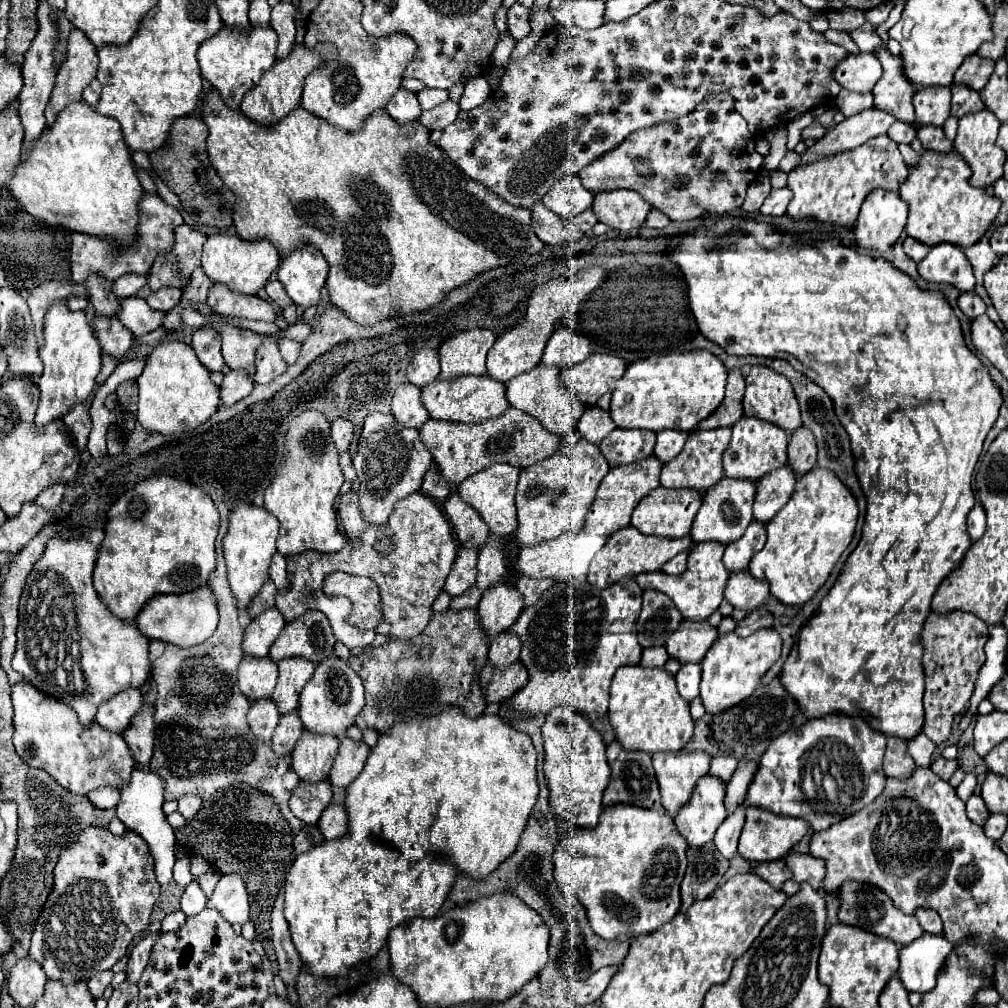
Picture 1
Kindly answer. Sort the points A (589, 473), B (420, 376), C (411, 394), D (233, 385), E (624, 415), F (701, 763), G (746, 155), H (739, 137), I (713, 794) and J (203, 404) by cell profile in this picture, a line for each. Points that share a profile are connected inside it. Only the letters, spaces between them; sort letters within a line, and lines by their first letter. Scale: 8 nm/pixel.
A
B
C
D
E
F
G H
I
J

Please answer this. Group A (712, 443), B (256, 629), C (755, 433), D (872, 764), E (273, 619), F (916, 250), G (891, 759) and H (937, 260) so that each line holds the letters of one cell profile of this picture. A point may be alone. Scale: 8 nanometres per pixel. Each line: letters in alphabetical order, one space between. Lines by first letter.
A
B E
C
D
F
G
H

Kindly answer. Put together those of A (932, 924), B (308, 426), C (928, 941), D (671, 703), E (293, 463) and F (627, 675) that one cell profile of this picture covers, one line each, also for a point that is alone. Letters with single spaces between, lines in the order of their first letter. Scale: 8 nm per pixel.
A
B E
C
D F

